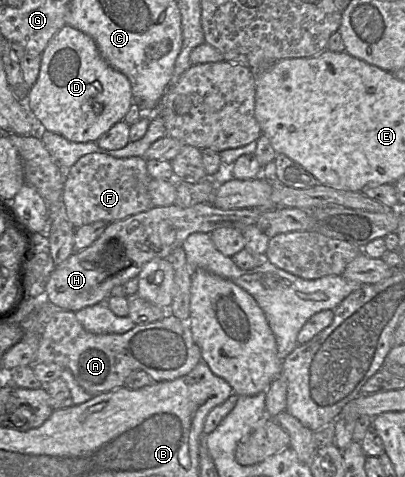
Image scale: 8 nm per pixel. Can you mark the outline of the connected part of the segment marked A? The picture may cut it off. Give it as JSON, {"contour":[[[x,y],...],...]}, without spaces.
{"contour":[[[54,310],[50,314],[40,334],[36,357],[37,363],[55,363],[63,369],[68,369],[78,384],[93,396],[125,386],[126,378],[136,370],[146,372],[153,382],[171,381],[187,375],[200,361],[200,348],[193,339],[188,323],[171,313],[154,323],[136,325],[123,334],[94,334],[84,329],[75,312],[67,310]]]}

